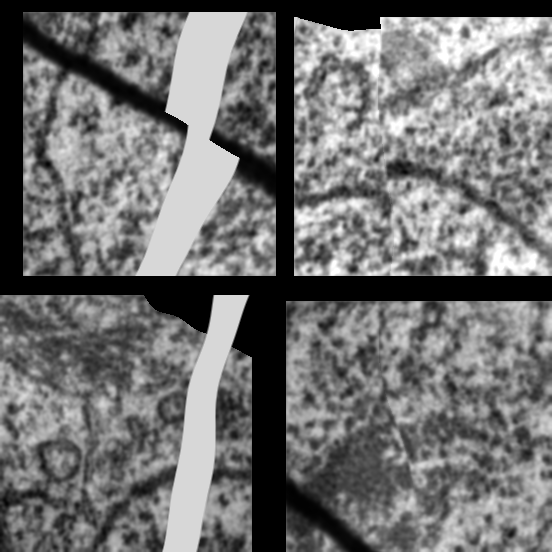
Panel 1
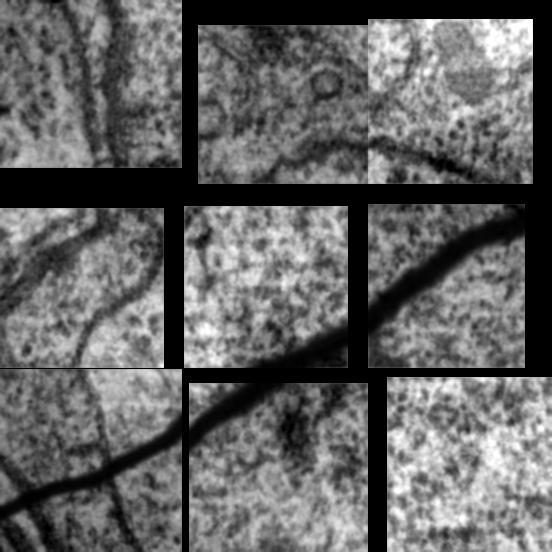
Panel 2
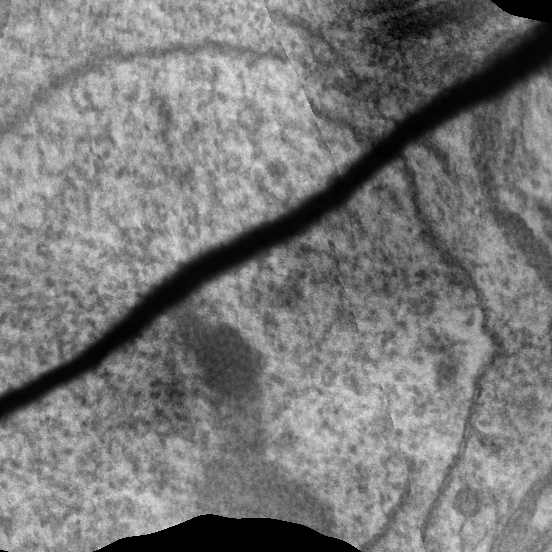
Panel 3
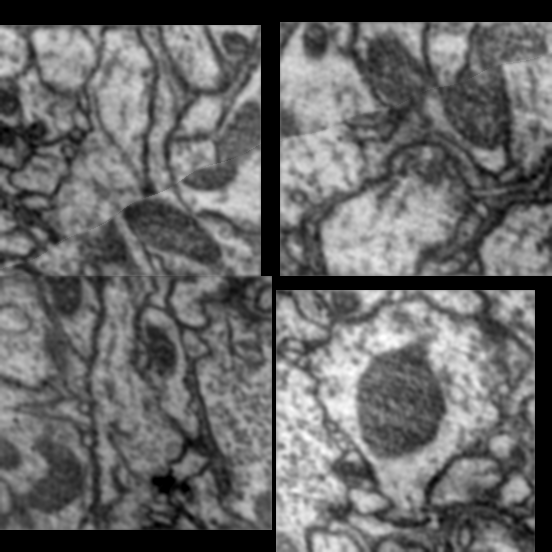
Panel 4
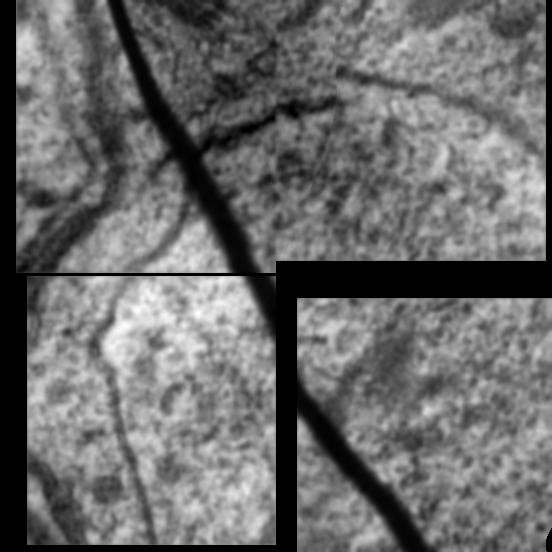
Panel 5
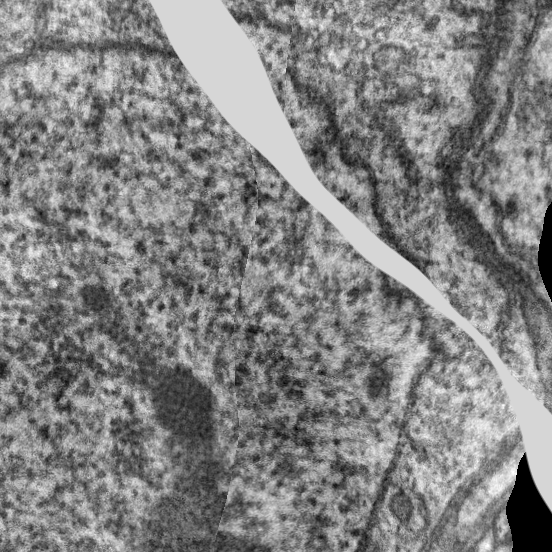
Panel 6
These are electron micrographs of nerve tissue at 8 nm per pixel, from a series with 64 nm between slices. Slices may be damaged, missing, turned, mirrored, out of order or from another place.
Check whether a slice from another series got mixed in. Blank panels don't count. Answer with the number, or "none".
4

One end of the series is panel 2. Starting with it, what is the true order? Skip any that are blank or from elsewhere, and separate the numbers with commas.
2, 1, 5, 3, 6

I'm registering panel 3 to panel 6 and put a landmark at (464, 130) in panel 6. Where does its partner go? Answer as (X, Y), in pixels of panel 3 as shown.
(490, 121)

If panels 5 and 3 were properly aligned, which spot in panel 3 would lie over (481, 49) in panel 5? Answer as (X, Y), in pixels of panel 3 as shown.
(80, 12)

